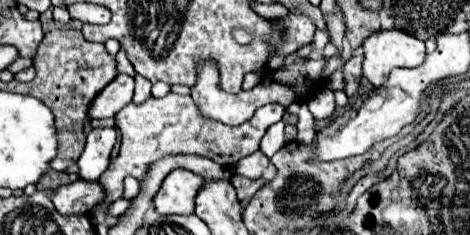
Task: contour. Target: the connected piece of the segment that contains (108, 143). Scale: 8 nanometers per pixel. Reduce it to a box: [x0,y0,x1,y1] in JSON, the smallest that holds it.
[77,129,115,181]

